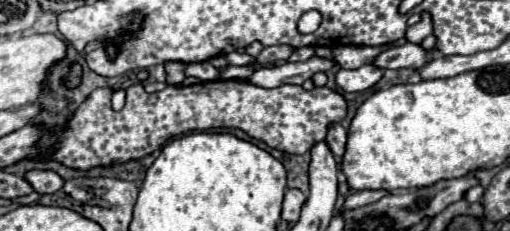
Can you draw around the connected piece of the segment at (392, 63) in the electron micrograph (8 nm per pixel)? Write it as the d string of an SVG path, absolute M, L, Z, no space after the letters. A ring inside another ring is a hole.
M404 43L400 47L390 47L382 51L372 63L380 69L400 69L400 67L422 69L422 65L430 59L432 51L424 51L420 45L414 43Z

